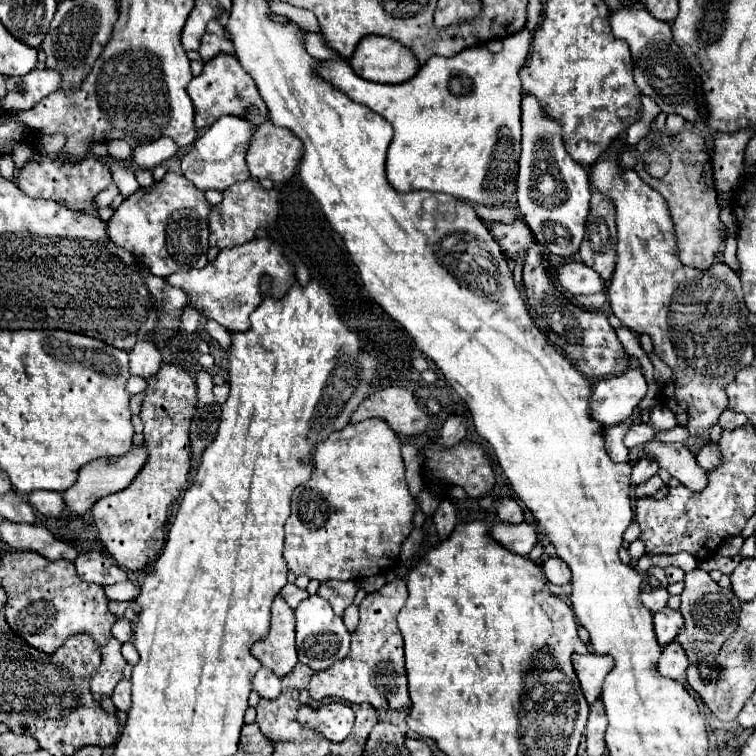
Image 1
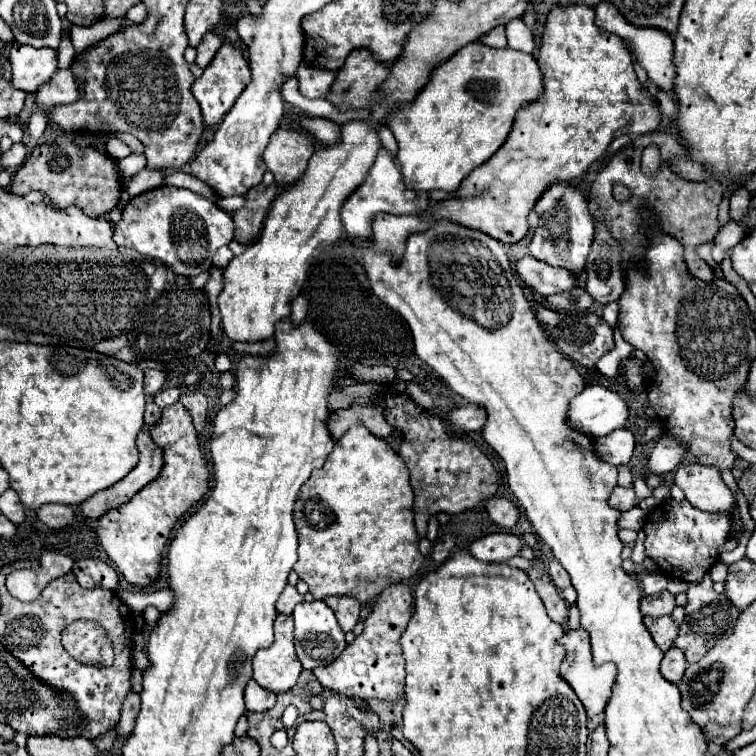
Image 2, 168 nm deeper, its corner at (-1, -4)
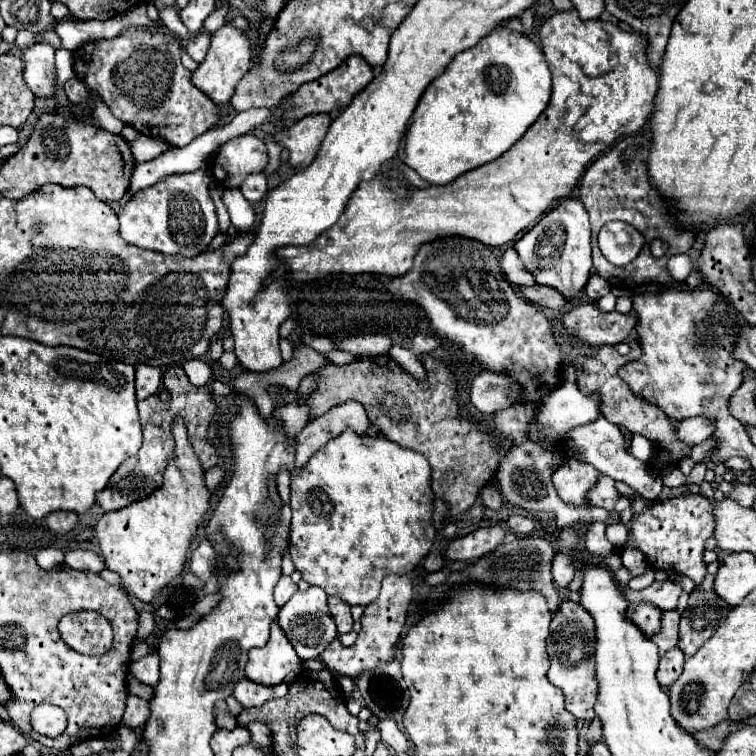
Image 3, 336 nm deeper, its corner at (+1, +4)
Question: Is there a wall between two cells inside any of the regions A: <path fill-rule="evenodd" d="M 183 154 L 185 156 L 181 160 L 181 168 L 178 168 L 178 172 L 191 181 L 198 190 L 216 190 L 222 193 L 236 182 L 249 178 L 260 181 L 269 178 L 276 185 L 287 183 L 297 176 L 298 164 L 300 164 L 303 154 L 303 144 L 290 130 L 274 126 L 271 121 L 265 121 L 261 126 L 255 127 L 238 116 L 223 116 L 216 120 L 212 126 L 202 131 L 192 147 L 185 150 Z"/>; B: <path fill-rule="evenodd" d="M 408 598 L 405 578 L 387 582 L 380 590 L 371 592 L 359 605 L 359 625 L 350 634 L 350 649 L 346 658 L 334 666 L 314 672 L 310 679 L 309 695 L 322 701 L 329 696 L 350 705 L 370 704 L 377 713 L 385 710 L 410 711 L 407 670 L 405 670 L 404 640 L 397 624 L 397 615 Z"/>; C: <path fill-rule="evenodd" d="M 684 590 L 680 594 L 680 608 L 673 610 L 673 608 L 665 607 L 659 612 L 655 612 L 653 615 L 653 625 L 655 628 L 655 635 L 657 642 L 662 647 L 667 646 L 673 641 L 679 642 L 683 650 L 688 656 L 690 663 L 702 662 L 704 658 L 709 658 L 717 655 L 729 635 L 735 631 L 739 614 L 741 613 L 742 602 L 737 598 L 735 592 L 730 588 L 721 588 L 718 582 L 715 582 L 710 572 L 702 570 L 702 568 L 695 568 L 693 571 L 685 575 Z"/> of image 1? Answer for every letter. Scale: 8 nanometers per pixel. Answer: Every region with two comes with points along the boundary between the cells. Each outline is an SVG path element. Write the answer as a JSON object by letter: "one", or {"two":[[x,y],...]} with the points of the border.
{"A":{"two":[[256,127],[249,138],[245,153],[246,168],[250,177]]},"B":"one","C":{"two":[[679,609],[679,613],[683,618],[683,624],[674,637],[675,640]]}}

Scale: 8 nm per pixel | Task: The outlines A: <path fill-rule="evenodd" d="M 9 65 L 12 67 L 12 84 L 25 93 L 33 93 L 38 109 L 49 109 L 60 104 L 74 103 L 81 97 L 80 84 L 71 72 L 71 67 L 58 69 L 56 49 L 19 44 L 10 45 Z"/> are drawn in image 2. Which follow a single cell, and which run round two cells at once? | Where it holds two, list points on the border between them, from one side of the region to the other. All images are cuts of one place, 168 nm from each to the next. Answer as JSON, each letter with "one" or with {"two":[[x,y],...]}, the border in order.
{"A":{"two":[[58,69],[47,81],[32,92]]}}

